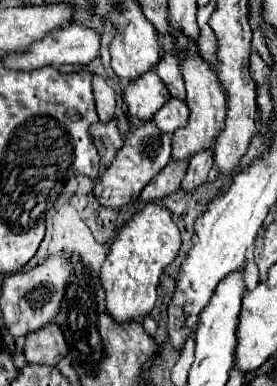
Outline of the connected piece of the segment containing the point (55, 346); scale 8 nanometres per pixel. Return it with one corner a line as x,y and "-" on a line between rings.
48,324
26,336
24,358
28,364
56,366
66,354
68,346
58,324

